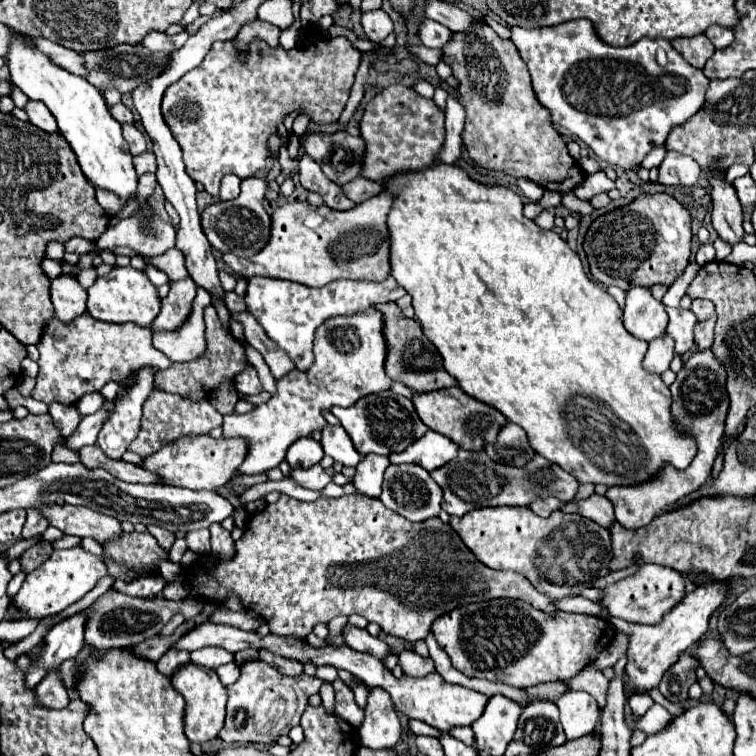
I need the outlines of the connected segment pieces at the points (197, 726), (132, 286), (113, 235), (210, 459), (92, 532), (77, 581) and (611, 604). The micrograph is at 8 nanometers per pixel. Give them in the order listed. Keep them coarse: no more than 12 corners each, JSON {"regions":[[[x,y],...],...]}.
{"regions":[[[184,664],[172,674],[184,696],[184,734],[214,740],[226,688],[214,670]],[[112,268],[88,288],[88,314],[150,326],[156,286],[140,270]],[[154,218],[110,226],[98,248],[130,246],[144,258],[174,246],[176,228]],[[184,436],[144,458],[164,486],[216,490],[242,460],[240,438]],[[84,506],[40,510],[52,526],[104,544],[124,534],[120,520]],[[80,546],[56,550],[12,596],[42,620],[78,602],[108,572]],[[642,564],[604,588],[614,618],[654,624],[688,584],[676,570]]]}

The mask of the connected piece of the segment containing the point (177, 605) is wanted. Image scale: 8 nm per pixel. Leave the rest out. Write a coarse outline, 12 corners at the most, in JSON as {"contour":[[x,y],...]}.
{"contour":[[110,588],[84,610],[86,644],[130,648],[204,602]]}

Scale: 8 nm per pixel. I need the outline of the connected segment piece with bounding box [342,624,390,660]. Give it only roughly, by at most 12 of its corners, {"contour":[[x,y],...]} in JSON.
{"contour":[[342,628],[344,644],[356,652],[386,658],[388,646],[366,630]]}

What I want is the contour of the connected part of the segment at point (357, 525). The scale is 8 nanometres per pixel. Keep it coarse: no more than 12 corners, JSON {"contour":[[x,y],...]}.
{"contour":[[280,494],[200,568],[274,634],[360,614],[416,642],[494,598],[548,616],[522,574],[440,518],[360,494]]}

